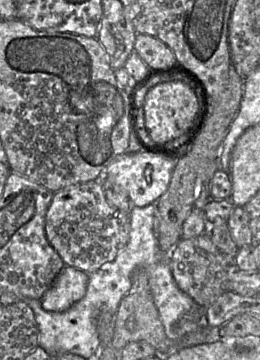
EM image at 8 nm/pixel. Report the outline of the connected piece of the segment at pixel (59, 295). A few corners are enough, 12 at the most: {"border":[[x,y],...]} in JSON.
{"border":[[65,266],[41,300],[64,312],[81,300],[89,274]]}

